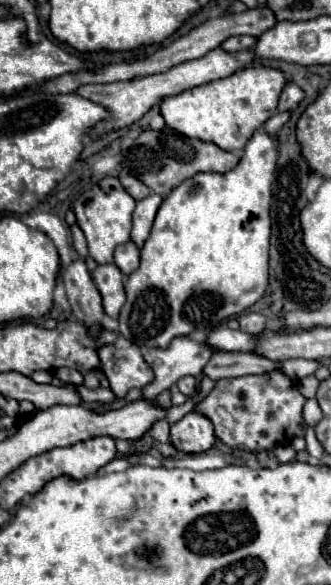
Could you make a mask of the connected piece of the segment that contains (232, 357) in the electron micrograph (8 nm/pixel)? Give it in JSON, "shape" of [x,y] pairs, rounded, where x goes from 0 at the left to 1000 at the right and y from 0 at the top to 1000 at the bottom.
{"shape":[[[647,603],[616,627],[616,641],[640,648],[731,644],[731,641],[810,638],[840,627],[846,621],[822,614],[798,614],[798,607],[773,607],[773,603]]]}

